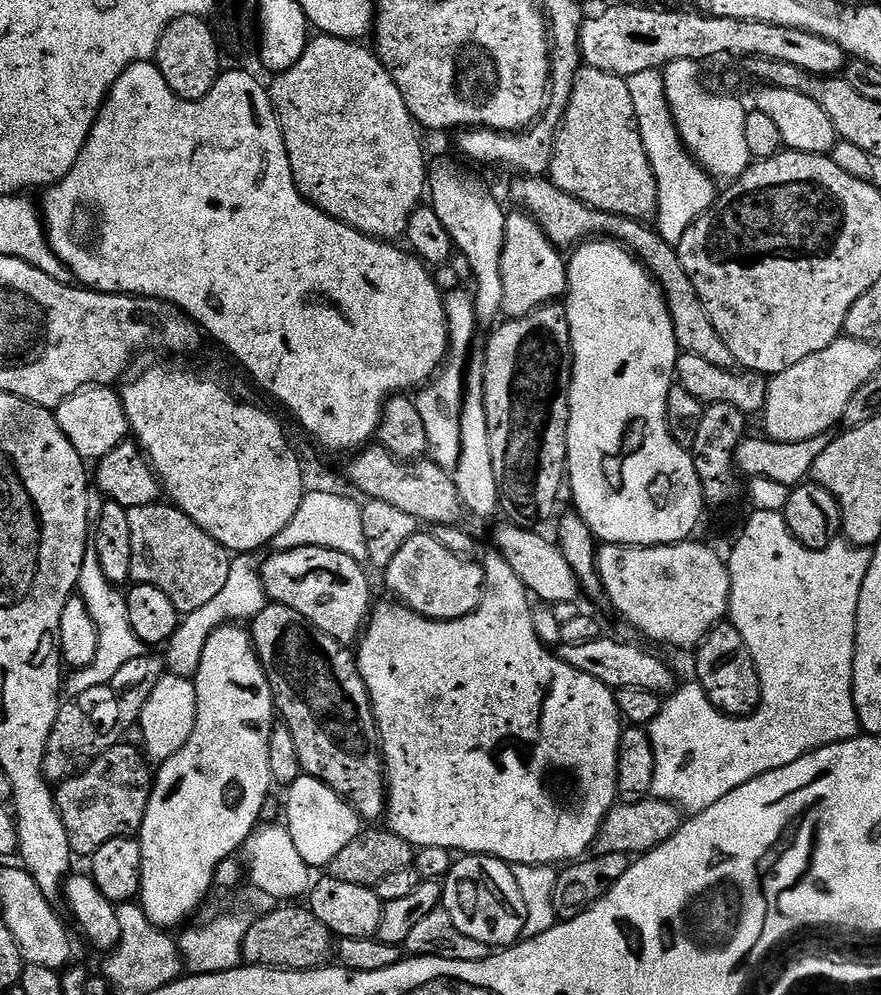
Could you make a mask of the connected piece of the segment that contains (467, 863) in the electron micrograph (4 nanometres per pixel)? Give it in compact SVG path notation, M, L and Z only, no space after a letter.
M461 855L444 877L442 887L442 906L450 918L454 918L454 926L458 926L462 934L494 950L503 950L524 936L526 902L522 902L511 867L503 860L495 860L492 856Z

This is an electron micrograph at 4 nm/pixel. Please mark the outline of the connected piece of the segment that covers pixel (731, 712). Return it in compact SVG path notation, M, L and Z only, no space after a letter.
M721 621L708 632L697 650L696 676L708 700L721 713L736 719L751 716L761 702L761 680L745 639L729 621Z

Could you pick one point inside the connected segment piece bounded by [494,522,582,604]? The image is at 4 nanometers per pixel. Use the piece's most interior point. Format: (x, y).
(541, 566)

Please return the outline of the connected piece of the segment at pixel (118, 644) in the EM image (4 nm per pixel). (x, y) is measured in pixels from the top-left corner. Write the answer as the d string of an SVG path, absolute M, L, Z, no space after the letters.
M94 550L88 551L86 558L82 562L82 574L78 585L79 599L83 600L84 604L90 610L90 618L94 618L94 626L98 626L98 654L94 654L94 662L90 662L90 666L85 668L75 669L71 673L72 677L67 677L66 692L72 698L80 698L87 688L100 688L103 684L111 685L118 674L118 670L126 665L132 658L138 658L146 652L145 645L140 643L138 634L134 634L134 626L130 626L130 610L128 609L128 597L117 585L110 582L110 578L102 570L102 562L98 562L98 554Z

